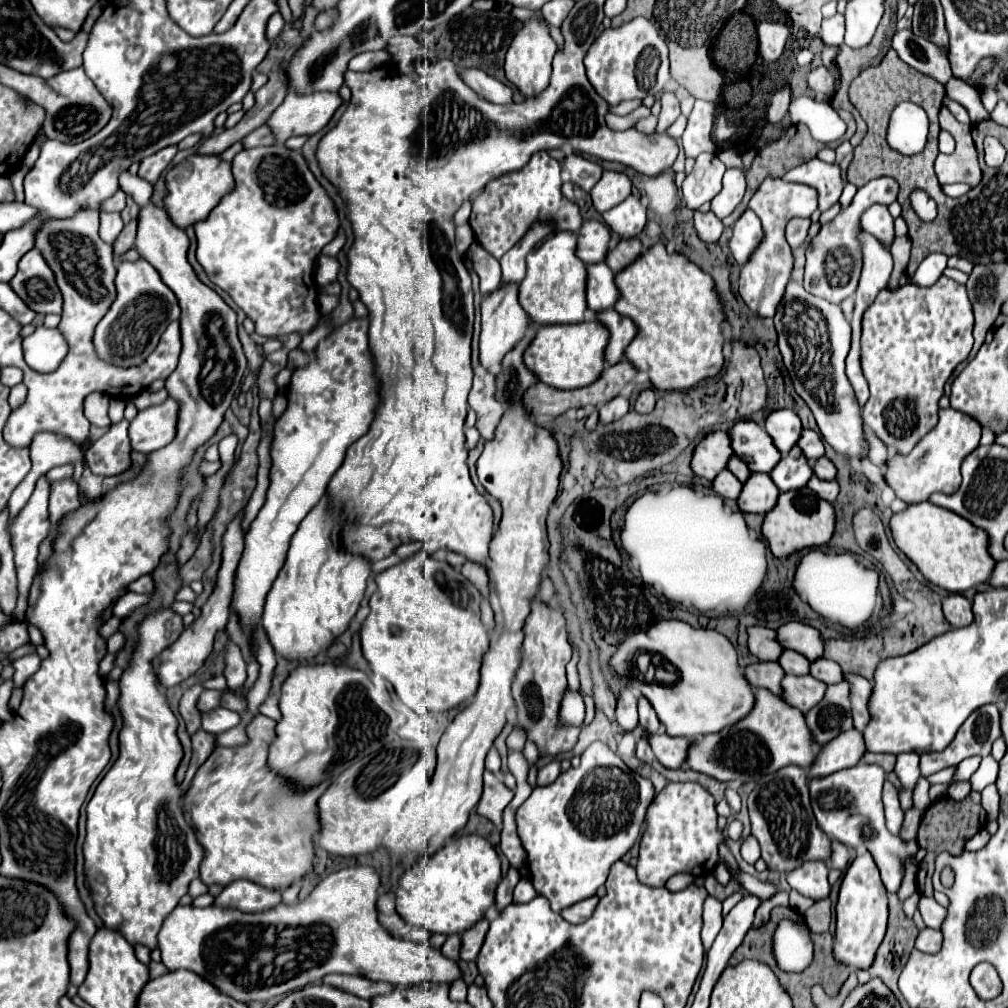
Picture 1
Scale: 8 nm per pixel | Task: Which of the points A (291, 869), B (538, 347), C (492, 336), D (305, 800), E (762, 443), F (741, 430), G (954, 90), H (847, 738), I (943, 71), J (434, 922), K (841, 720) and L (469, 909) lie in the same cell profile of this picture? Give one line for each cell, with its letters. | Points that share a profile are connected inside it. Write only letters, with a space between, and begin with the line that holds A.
A D
B
C
E F
G
H
I
J L
K

